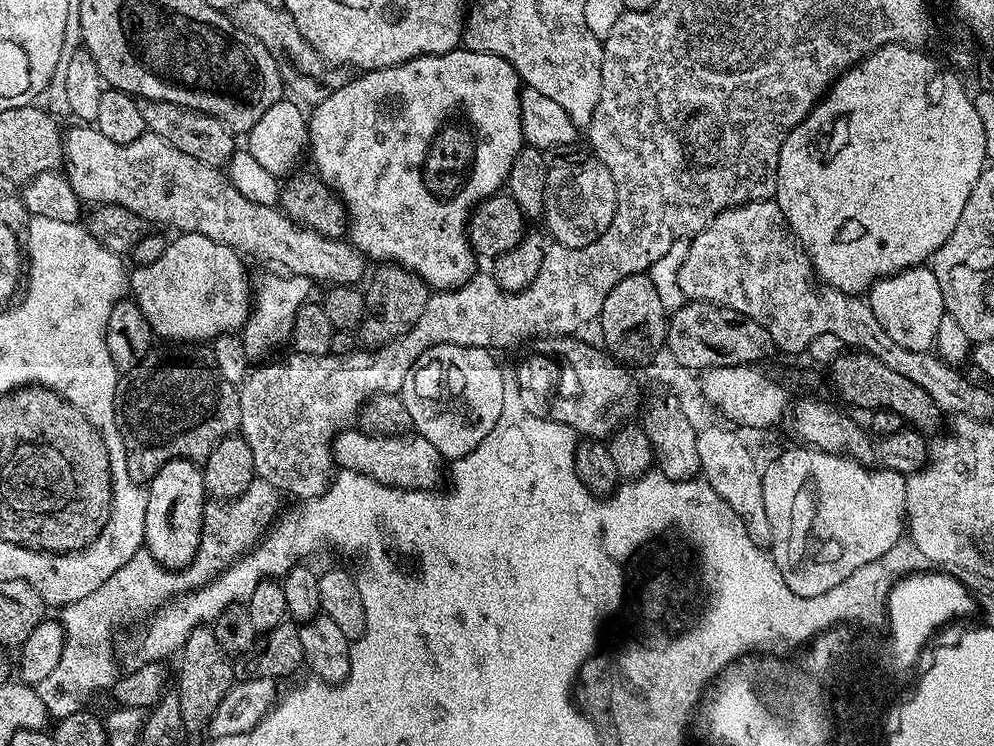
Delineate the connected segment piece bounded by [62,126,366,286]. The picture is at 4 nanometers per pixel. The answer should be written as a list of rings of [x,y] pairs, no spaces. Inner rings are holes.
[[[80,126],[63,133],[64,162],[70,186],[74,186],[74,194],[82,202],[89,200],[89,205],[113,204],[126,206],[126,210],[134,210],[142,219],[156,224],[169,224],[172,228],[180,228],[181,233],[193,232],[202,234],[219,244],[230,246],[245,257],[253,256],[256,260],[269,260],[272,264],[281,264],[285,273],[294,276],[305,276],[306,279],[319,282],[325,280],[325,285],[337,284],[359,285],[365,279],[364,264],[366,258],[347,239],[326,238],[314,230],[295,224],[284,212],[276,206],[262,206],[258,202],[250,202],[233,186],[232,181],[221,169],[206,166],[206,162],[198,162],[198,158],[190,158],[190,154],[182,154],[168,140],[155,136],[150,131],[134,138],[134,142],[119,144],[110,142],[106,134],[102,134],[94,126]]]

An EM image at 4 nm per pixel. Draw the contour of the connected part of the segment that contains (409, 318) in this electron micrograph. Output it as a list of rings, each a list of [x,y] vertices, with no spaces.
[[[381,263],[380,268],[367,281],[368,288],[363,289],[366,310],[364,311],[364,321],[358,329],[358,340],[365,349],[380,348],[383,344],[388,344],[391,340],[397,340],[414,322],[418,322],[418,317],[422,315],[422,310],[426,310],[426,302],[430,295],[428,283],[418,274],[414,274],[409,268],[404,268],[400,264]]]

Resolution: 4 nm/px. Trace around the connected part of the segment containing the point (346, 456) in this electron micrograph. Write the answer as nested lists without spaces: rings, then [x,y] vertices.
[[[353,426],[351,428],[345,428],[344,431],[337,434],[335,440],[332,442],[332,454],[335,463],[343,471],[366,474],[370,478],[374,478],[391,488],[426,488],[432,490],[439,485],[436,483],[440,480],[442,457],[440,452],[434,450],[434,446],[430,446],[430,442],[426,442],[426,438],[419,434],[409,434],[407,436],[374,436],[366,432],[361,432],[359,427]]]

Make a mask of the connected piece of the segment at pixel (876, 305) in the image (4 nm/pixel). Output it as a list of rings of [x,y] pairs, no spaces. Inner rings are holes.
[[[931,267],[907,268],[877,280],[868,289],[866,299],[882,330],[886,330],[886,334],[890,334],[898,346],[906,346],[906,350],[915,352],[926,352],[935,345],[939,322],[945,311],[942,286],[938,286],[938,278],[934,278]]]

